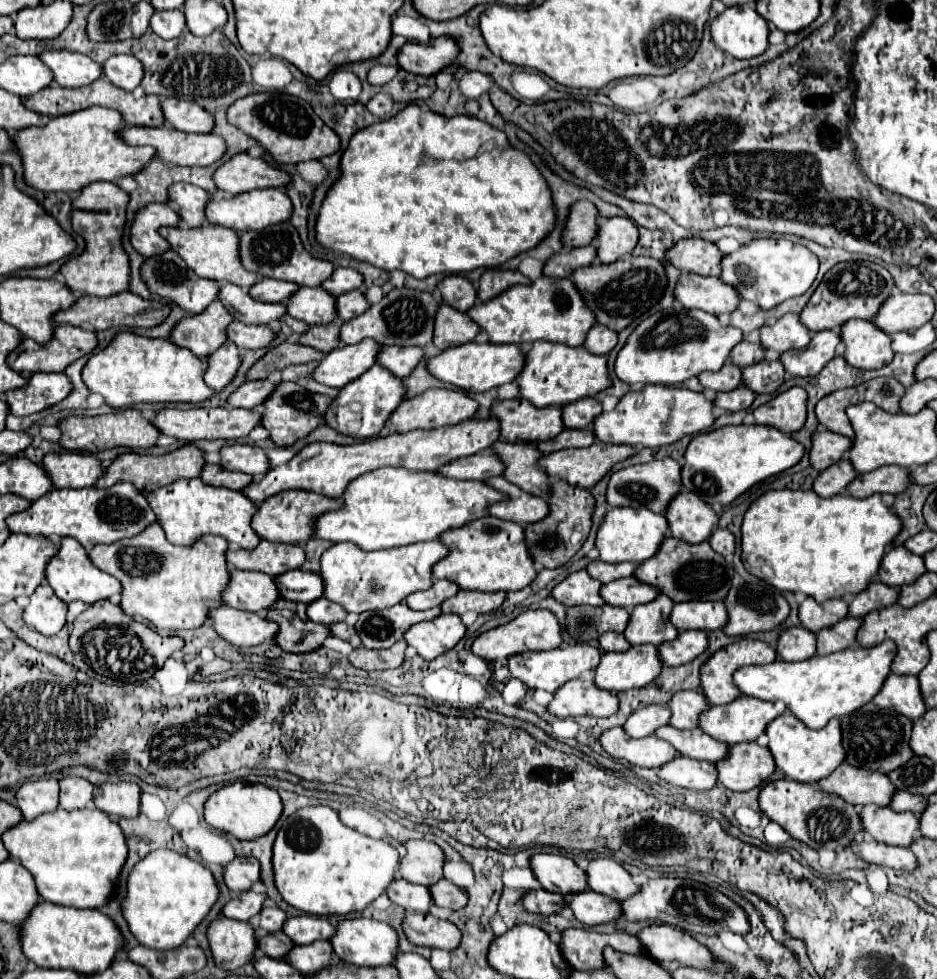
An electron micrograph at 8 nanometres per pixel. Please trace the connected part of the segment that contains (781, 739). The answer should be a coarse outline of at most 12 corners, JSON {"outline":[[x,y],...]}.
{"outline":[[786,710],[772,724],[776,768],[796,782],[830,776],[846,756],[840,720],[810,730]]}

